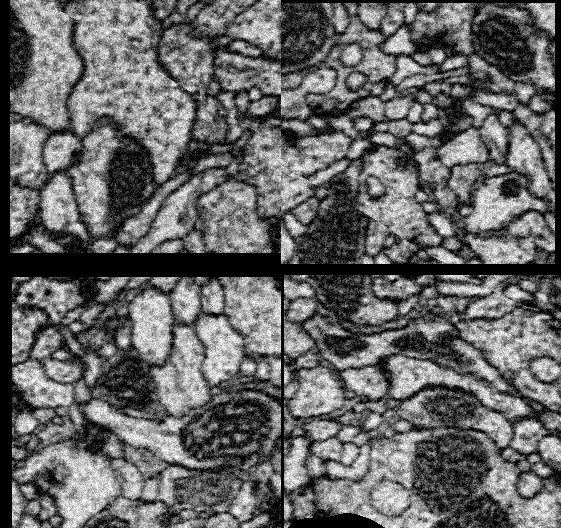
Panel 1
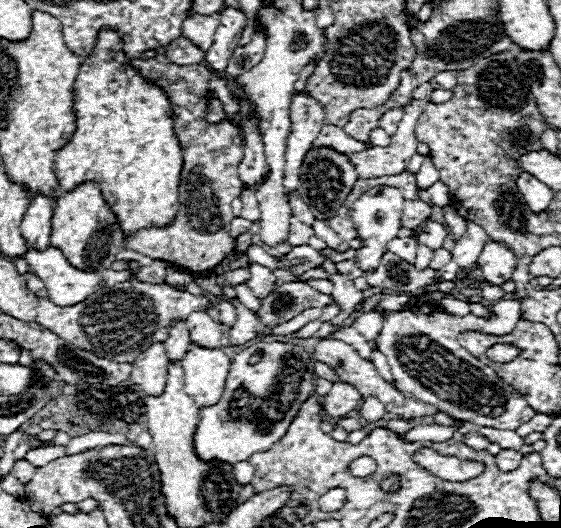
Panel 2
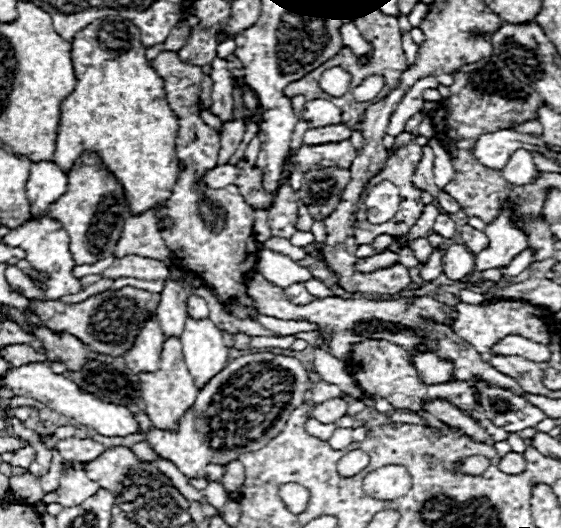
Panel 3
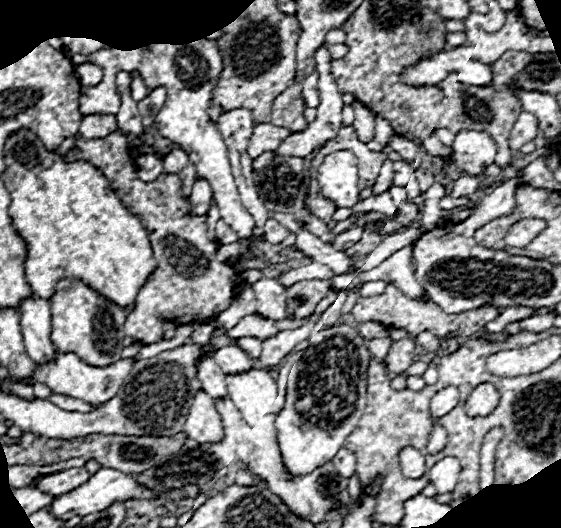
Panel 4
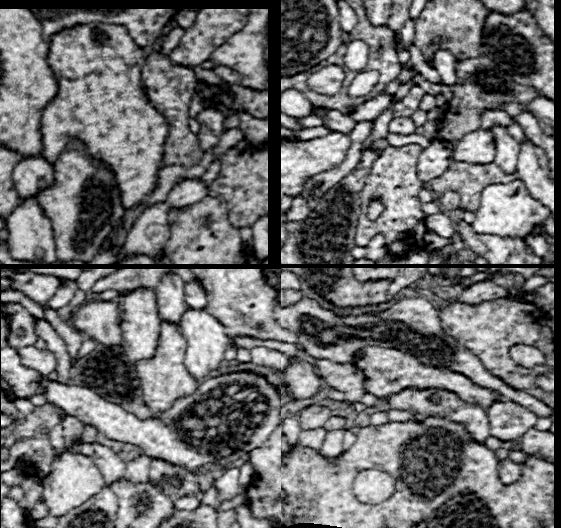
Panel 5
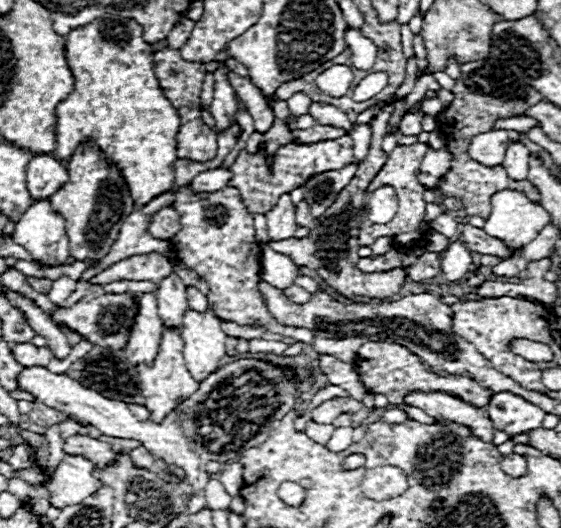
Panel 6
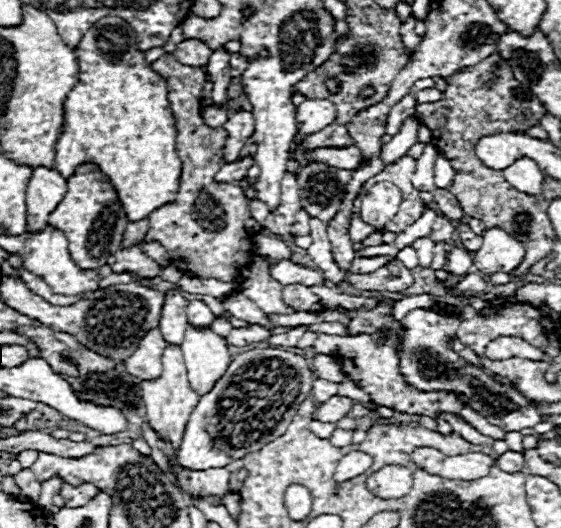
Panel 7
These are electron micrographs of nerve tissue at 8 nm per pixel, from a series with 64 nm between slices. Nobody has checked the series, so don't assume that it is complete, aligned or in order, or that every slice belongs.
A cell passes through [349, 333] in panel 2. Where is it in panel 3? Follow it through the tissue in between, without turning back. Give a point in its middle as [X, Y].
[284, 328]

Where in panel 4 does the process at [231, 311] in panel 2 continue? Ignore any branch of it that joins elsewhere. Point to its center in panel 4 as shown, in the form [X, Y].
[251, 345]

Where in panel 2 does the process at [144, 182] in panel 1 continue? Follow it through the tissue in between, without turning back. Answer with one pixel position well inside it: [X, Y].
[88, 232]

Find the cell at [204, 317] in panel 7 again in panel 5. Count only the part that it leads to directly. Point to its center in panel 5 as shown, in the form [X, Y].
[196, 298]

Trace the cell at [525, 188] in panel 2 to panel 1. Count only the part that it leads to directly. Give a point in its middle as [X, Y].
[496, 137]

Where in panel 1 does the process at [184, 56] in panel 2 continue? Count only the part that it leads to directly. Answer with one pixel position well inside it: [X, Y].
[221, 14]

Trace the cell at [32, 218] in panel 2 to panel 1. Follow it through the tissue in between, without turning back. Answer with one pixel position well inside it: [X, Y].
[62, 150]

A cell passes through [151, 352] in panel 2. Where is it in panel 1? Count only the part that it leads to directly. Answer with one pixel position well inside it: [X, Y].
[153, 319]

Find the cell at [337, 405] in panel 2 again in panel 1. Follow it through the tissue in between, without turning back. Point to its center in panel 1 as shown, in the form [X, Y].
[324, 429]

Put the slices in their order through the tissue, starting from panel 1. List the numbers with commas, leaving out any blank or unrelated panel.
1, 5, 6, 3, 7, 4, 2

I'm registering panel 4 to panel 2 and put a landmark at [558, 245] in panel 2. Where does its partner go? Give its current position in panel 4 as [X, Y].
[524, 113]

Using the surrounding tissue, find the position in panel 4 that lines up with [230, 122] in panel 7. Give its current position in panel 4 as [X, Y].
[167, 168]

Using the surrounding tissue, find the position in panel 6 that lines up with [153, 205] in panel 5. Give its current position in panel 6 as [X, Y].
[166, 196]

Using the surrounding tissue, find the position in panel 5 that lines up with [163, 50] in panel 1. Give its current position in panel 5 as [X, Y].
[146, 74]

